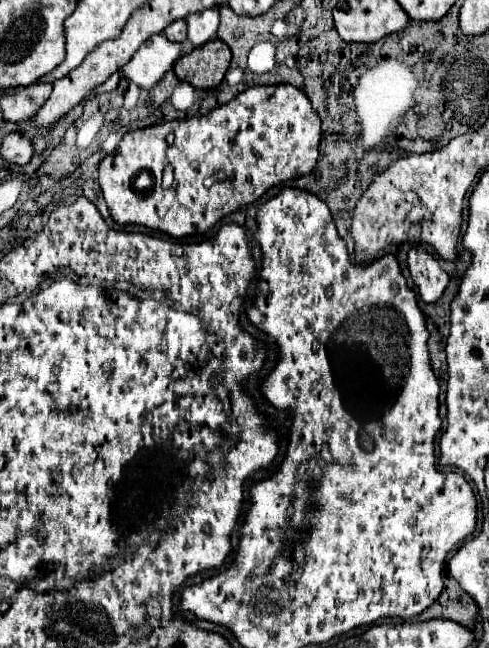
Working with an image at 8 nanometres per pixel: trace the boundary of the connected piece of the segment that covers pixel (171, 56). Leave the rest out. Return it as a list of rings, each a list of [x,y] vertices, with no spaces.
[[[156,34],[138,48],[132,60],[122,68],[122,74],[140,88],[150,90],[164,78],[164,74],[174,66],[180,54],[182,44],[168,42],[164,34]]]

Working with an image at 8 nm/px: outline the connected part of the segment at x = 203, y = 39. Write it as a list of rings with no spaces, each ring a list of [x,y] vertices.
[[[210,8],[210,10],[190,14],[186,22],[188,22],[188,40],[198,48],[198,46],[204,46],[208,40],[216,38],[220,16],[216,8]]]

